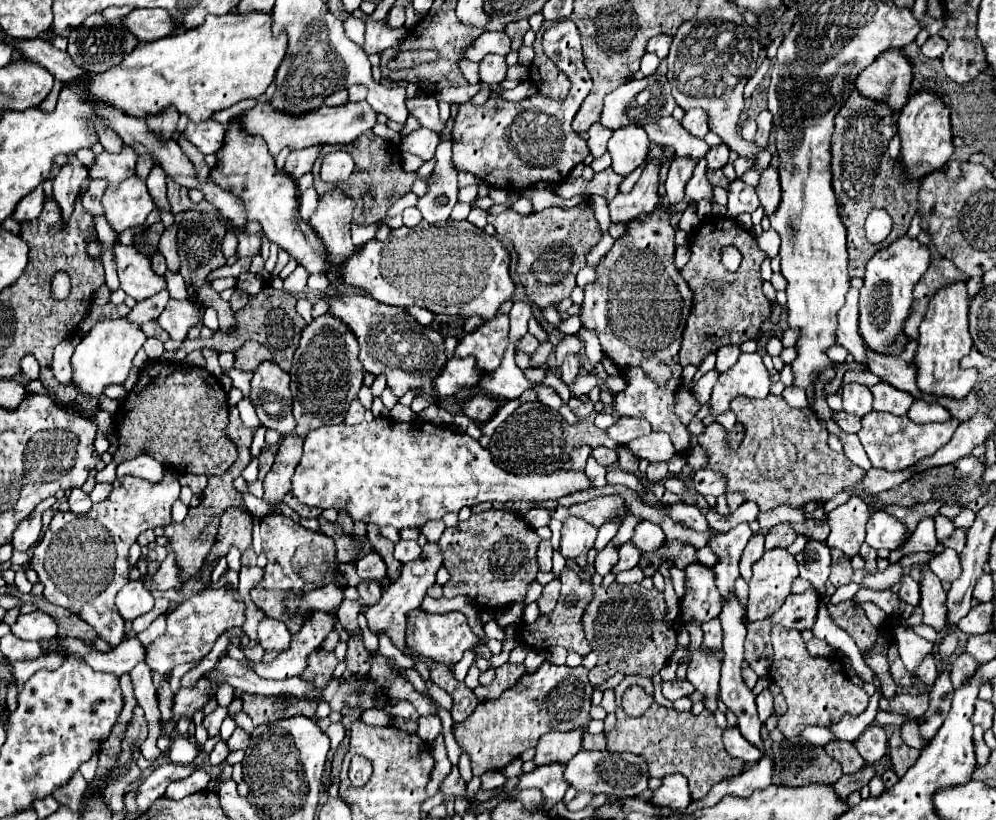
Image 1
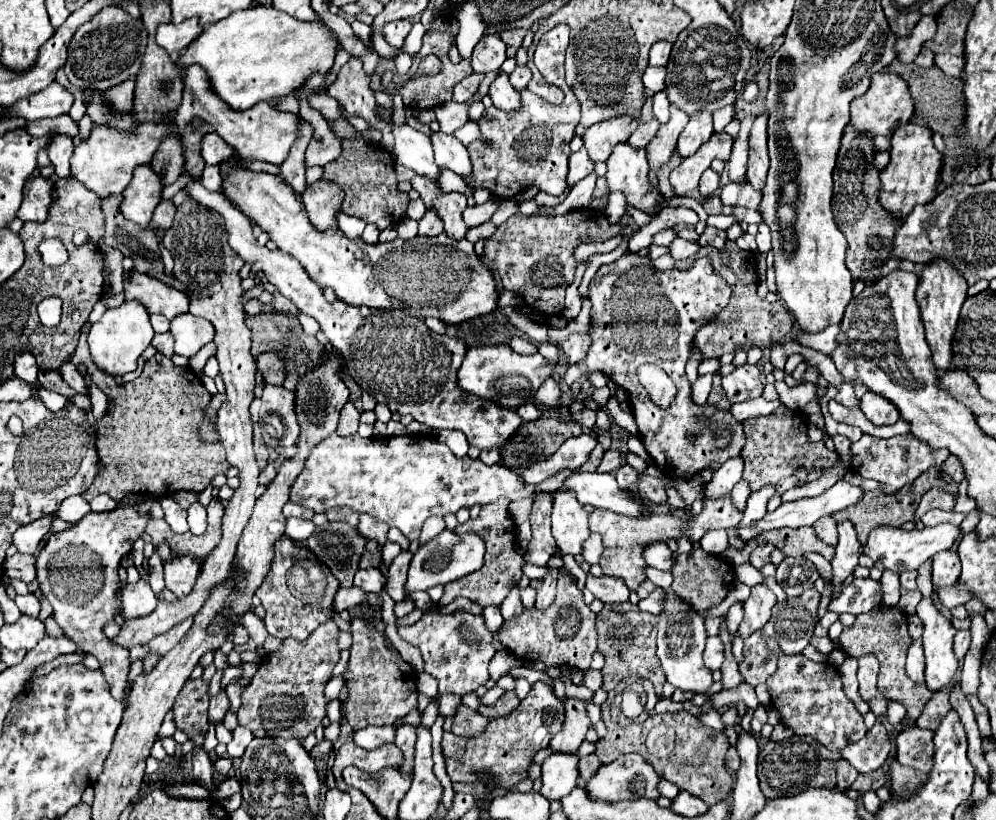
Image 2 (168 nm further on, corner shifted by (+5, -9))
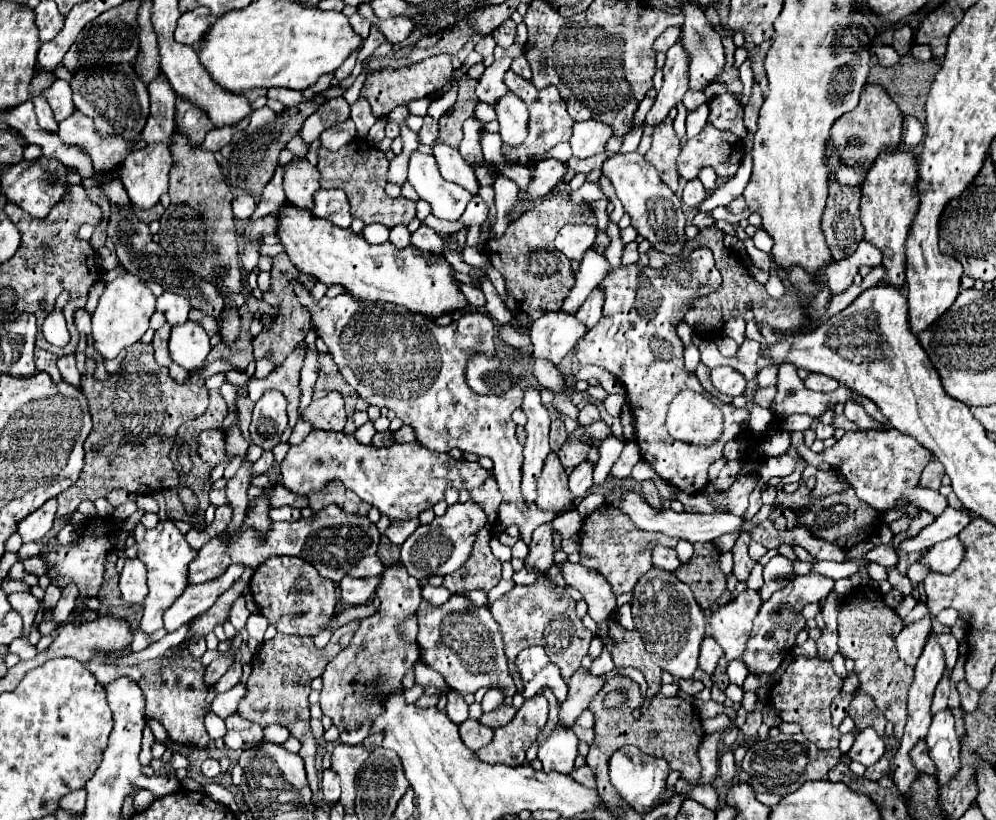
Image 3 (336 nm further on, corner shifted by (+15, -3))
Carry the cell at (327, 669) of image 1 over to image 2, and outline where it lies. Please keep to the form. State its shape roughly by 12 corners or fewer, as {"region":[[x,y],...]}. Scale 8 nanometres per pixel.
{"region":[[330,619],[284,639],[242,695],[254,737],[306,739],[340,659]]}

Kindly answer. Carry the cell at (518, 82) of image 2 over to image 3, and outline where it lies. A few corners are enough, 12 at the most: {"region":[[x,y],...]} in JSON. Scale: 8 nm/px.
{"region":[[520,55],[512,61],[510,69],[531,80],[532,73],[526,59]]}

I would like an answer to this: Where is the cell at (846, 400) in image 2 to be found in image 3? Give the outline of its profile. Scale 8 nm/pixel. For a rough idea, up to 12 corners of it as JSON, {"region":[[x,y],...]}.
{"region":[[810,373],[808,389],[832,393],[840,387],[836,379]]}

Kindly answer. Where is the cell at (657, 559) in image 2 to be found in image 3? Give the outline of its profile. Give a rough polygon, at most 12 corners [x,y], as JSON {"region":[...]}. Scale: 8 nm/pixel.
{"region":[[656,545],[652,565],[674,571],[680,559],[674,549]]}

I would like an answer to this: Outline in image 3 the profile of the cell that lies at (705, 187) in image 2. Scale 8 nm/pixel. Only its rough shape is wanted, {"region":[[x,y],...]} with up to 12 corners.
{"region":[[700,179],[684,185],[682,201],[698,207],[706,193]]}

